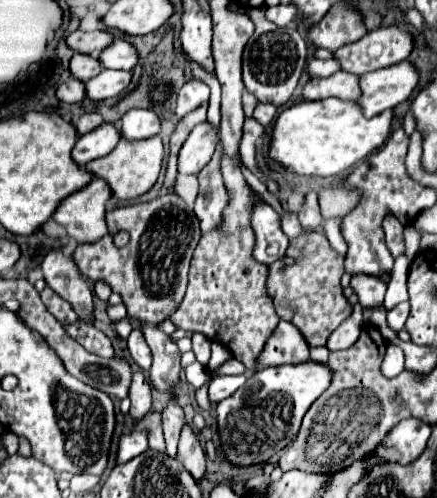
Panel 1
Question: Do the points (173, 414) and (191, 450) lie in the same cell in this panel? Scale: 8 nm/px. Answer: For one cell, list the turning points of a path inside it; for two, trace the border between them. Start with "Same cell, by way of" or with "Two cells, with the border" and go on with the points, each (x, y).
Two cells, with the border (176, 458), (182, 428), (187, 424)

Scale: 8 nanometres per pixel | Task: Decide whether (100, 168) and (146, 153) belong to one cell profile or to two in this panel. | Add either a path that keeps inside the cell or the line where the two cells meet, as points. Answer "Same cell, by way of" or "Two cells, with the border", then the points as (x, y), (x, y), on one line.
Same cell, by way of (129, 159)

